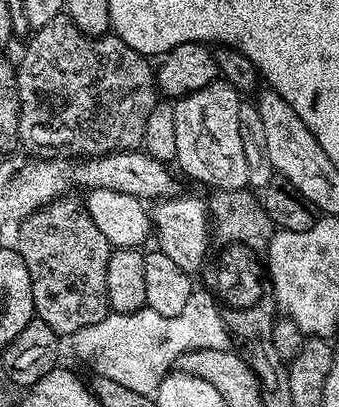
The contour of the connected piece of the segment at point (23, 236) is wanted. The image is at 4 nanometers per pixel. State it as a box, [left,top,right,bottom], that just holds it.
[16,194,112,338]

